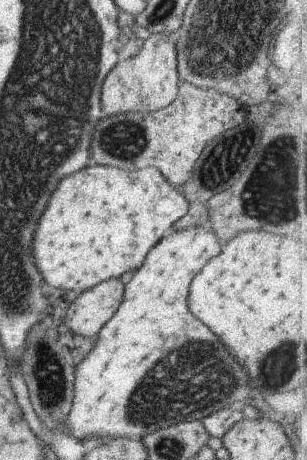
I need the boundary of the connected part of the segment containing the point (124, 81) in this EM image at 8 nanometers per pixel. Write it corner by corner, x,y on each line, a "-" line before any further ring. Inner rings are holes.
162,33
151,34
136,51
125,53
119,64
107,74
101,88
101,112
111,114
151,114
164,109
178,91
181,78
176,69
175,37

